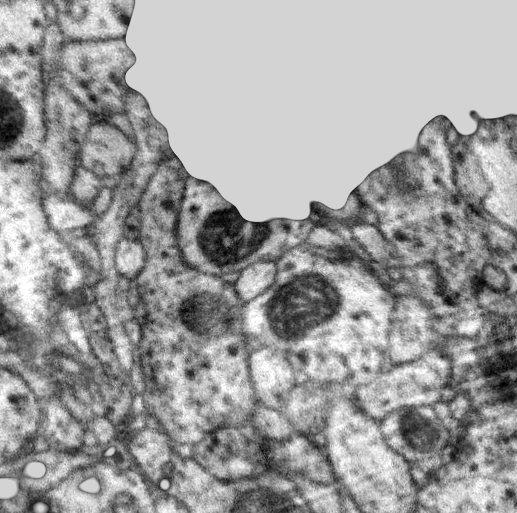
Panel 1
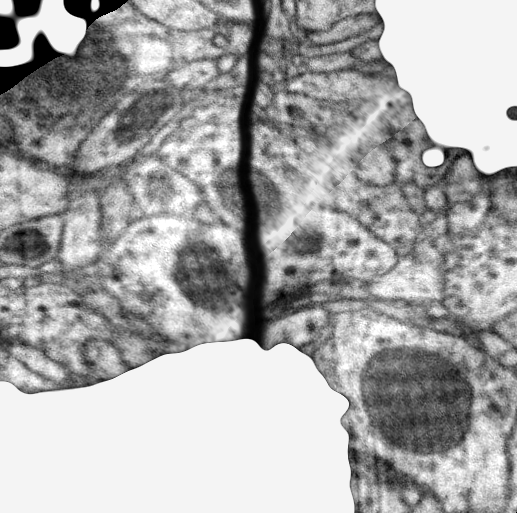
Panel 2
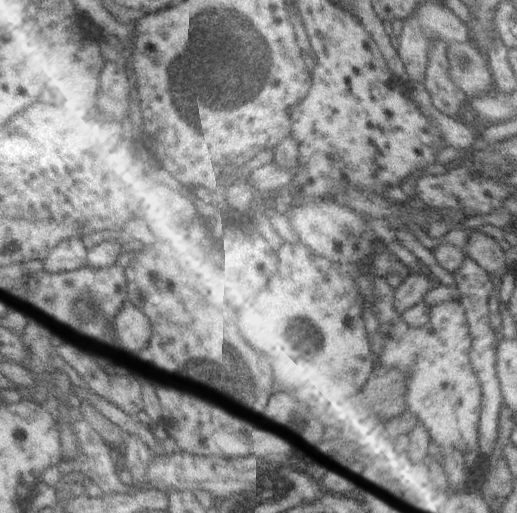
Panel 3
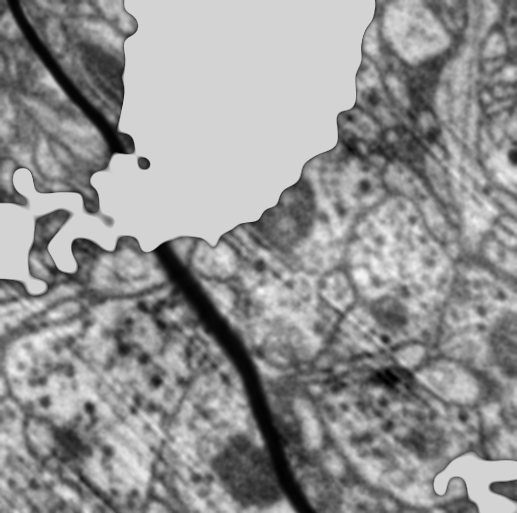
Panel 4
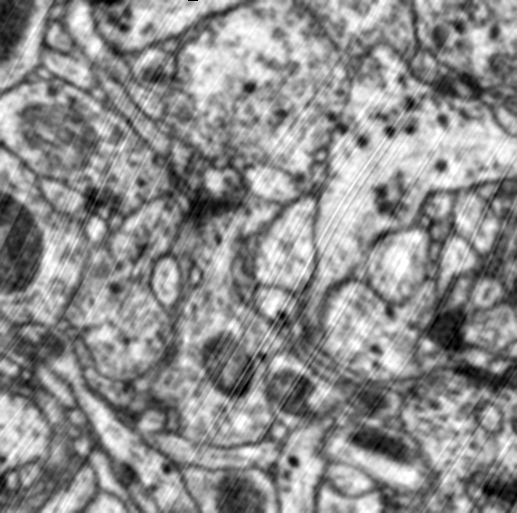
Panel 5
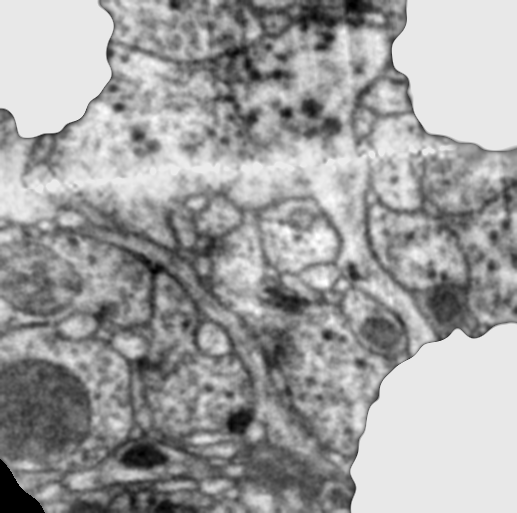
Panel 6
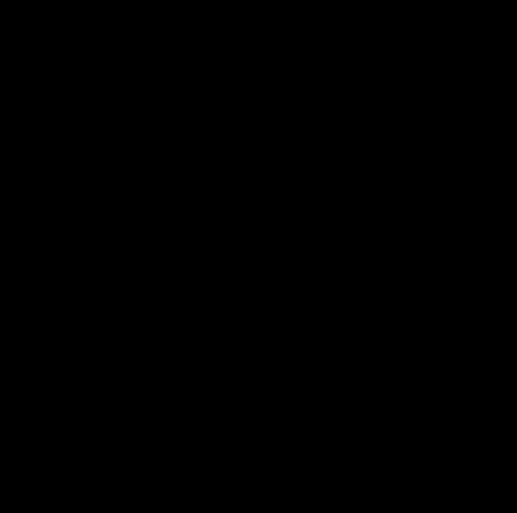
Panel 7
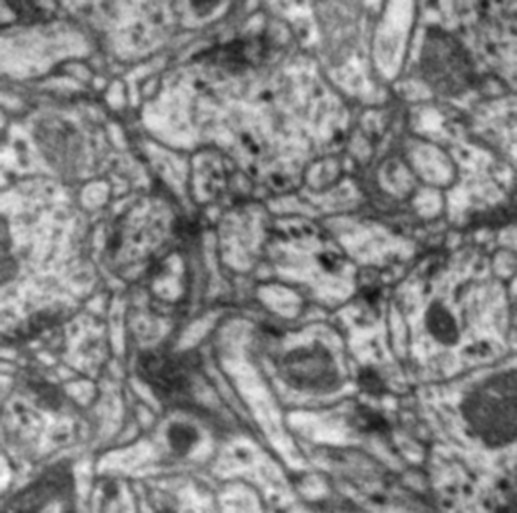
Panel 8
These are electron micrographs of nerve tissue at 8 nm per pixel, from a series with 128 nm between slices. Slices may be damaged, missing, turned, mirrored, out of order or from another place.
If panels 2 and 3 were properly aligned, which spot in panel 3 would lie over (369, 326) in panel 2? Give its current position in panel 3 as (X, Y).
(190, 164)

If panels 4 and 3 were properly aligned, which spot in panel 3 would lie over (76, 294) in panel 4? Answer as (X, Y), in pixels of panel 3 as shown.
(416, 210)

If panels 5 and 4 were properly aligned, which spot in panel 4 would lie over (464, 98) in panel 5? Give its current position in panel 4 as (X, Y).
(34, 416)

